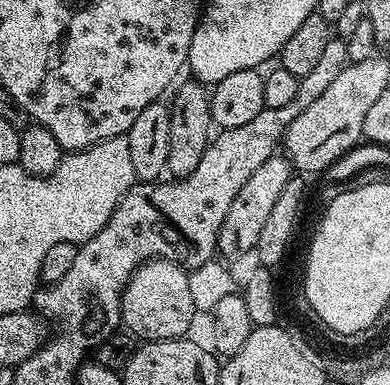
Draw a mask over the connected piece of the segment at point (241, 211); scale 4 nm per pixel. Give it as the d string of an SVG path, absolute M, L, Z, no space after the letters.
M275 153L251 177L247 177L247 185L235 193L235 201L231 201L231 209L227 209L227 217L223 217L223 225L217 231L217 251L225 261L237 259L254 250L259 241L259 233L263 233L263 224L267 221L275 201L279 201L279 193L287 185L287 181L294 178L295 168L284 154Z

